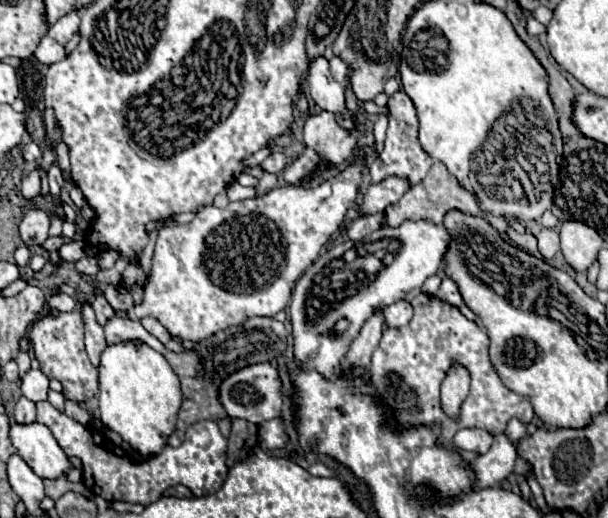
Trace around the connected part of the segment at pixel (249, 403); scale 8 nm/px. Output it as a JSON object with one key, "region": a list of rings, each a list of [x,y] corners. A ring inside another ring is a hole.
{"region":[[[256,363],[254,367],[244,367],[242,371],[234,371],[234,375],[228,375],[222,381],[222,387],[218,389],[218,401],[232,419],[238,417],[256,425],[268,419],[276,419],[282,407],[280,379],[276,369],[270,363]]]}

